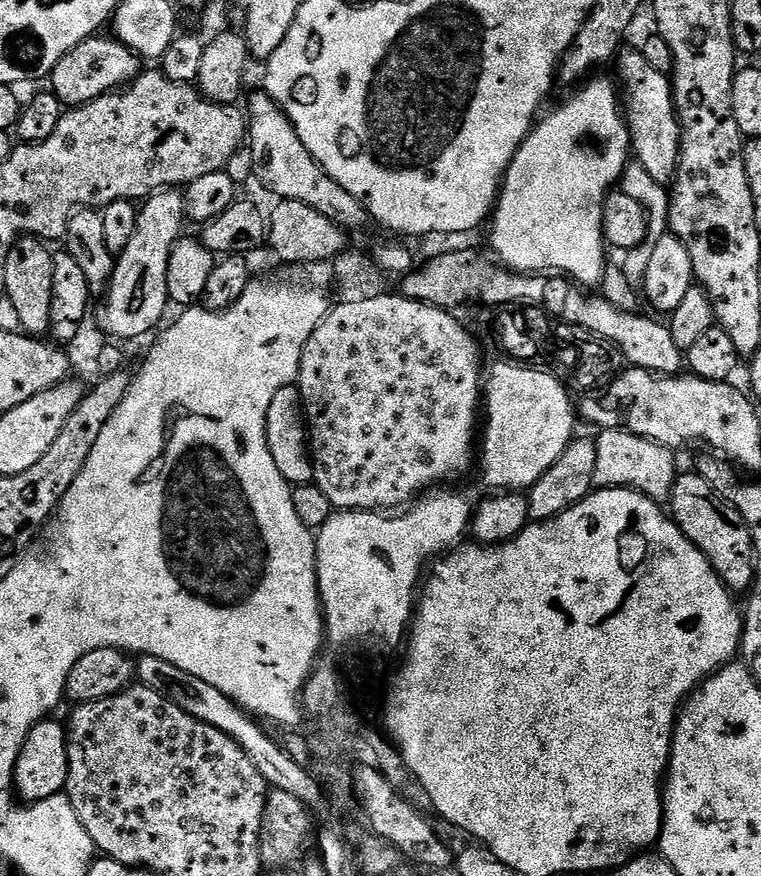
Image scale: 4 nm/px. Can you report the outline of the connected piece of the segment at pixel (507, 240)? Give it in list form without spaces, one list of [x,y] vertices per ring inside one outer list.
[[[589,79],[583,86],[577,87],[572,93],[577,92],[561,108],[554,109],[544,121],[541,119],[533,127],[527,138],[521,142],[520,148],[510,162],[510,166],[504,171],[500,194],[496,197],[496,207],[490,217],[490,225],[492,224],[492,248],[500,255],[498,257],[499,263],[505,268],[511,268],[513,271],[525,274],[567,274],[575,283],[581,286],[592,286],[588,284],[599,285],[603,279],[604,262],[602,260],[604,258],[604,248],[606,249],[603,201],[607,194],[617,187],[619,177],[624,168],[627,167],[628,158],[626,156],[629,157],[632,147],[632,133],[628,131],[628,121],[622,111],[622,100],[618,95],[617,85],[613,81],[612,85],[608,80],[594,79]]]

